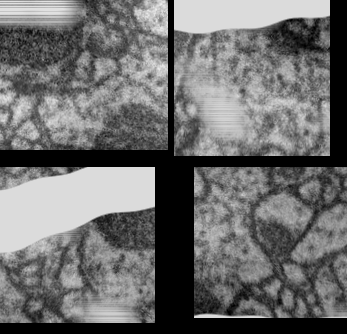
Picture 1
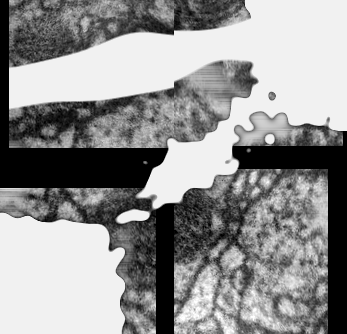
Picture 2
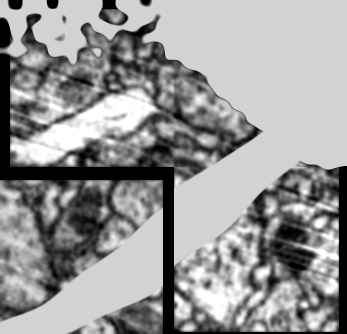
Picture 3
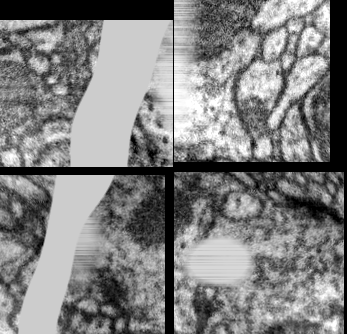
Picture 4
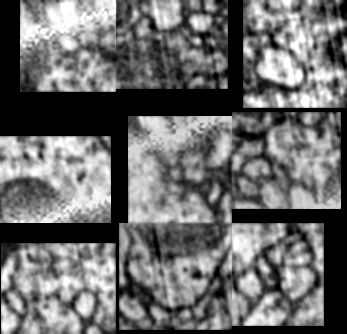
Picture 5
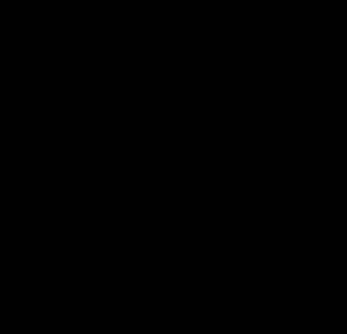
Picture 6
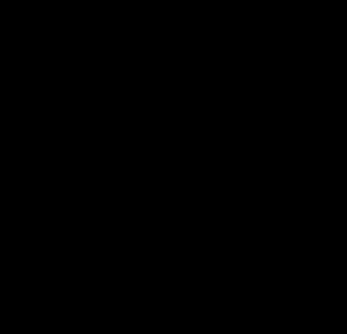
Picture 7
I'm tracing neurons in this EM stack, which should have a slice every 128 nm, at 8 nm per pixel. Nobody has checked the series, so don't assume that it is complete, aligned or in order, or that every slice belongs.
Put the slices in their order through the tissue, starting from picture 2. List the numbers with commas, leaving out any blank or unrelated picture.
2, 5, 1, 4, 3

